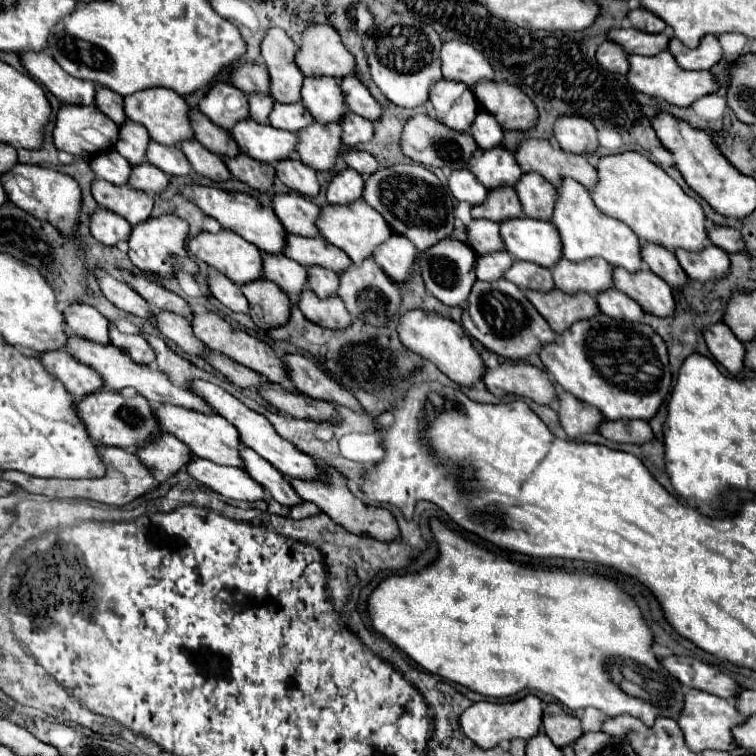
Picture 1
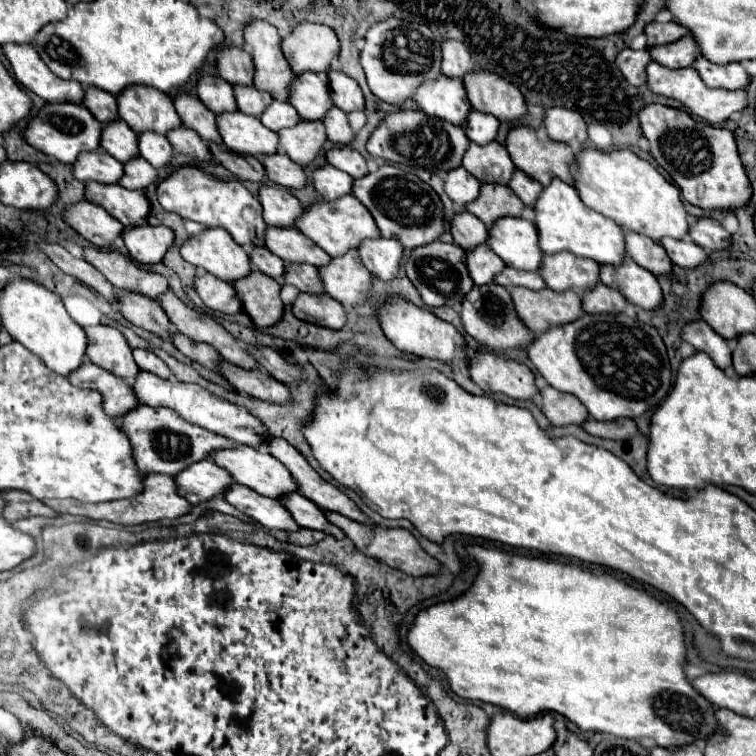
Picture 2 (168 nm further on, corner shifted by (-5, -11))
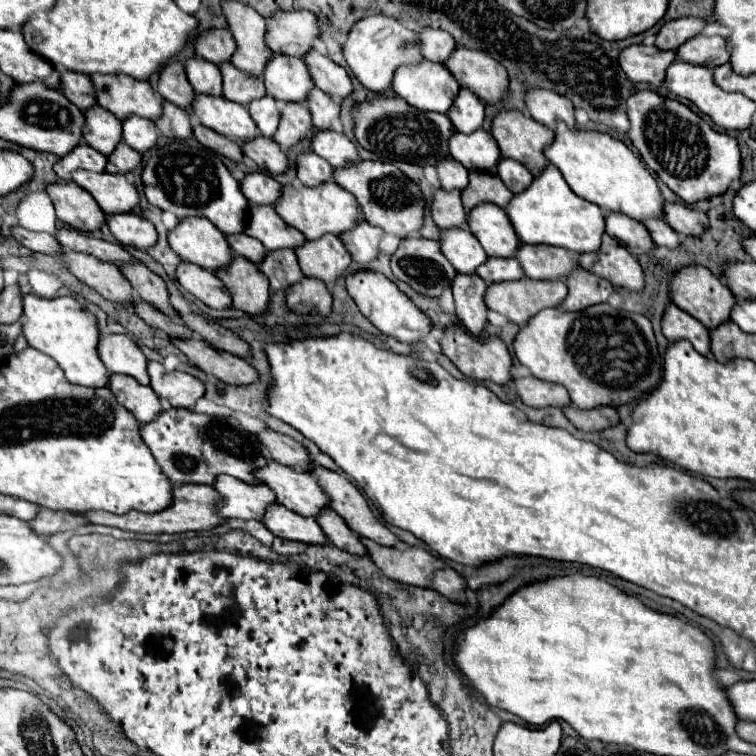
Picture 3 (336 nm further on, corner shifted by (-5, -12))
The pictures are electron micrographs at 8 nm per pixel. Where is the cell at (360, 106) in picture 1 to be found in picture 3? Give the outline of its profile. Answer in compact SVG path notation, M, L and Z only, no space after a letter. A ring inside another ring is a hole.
M316 50L308 52L308 56L304 56L304 62L308 64L316 88L320 88L322 92L340 100L352 94L352 80L342 66L334 64L330 58L322 56Z

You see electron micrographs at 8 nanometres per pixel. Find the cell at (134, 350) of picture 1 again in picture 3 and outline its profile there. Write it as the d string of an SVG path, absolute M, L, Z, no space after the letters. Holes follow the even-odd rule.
M148 362L150 388L160 396L170 400L172 406L190 408L204 394L204 384L186 372L168 372L160 362Z

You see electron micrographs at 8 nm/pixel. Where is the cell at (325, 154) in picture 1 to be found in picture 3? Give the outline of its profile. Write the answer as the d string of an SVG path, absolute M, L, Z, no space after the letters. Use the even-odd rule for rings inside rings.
M284 104L280 126L274 134L274 140L282 148L296 146L312 128L312 116L308 116L308 108L302 104Z

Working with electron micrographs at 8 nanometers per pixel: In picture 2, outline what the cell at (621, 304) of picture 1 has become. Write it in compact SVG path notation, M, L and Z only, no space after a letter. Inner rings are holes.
M600 283L594 289L582 291L580 297L586 313L620 313L626 305L626 299L618 291Z

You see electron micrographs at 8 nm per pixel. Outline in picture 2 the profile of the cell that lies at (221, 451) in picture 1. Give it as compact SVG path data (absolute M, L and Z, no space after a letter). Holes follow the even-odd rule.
M234 445L232 449L220 449L212 455L212 461L224 469L228 469L234 477L236 483L240 485L246 485L254 491L258 491L260 495L264 497L272 497L272 499L282 499L286 495L292 495L292 493L298 493L298 483L292 479L290 471L278 461L274 459L268 451L260 451L260 449L254 449L254 447L246 447L246 445Z

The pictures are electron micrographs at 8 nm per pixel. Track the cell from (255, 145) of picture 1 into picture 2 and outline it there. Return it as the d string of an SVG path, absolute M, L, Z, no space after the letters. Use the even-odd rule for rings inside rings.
M242 111L220 113L216 117L218 133L226 147L246 155L270 155L278 149L274 131L268 131L256 117L244 115Z

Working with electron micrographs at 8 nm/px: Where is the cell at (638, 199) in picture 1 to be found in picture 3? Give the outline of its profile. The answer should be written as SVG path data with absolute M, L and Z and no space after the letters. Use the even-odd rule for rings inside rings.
M560 122L556 124L556 138L544 154L562 172L574 194L600 206L604 212L620 212L638 222L664 216L666 200L656 176L624 142L612 138L610 134L568 130Z

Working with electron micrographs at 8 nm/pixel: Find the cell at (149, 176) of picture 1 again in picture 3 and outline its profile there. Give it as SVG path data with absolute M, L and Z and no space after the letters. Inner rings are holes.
M118 144L116 150L108 156L108 166L106 172L110 174L126 174L136 170L142 164L142 154L128 148L128 144Z

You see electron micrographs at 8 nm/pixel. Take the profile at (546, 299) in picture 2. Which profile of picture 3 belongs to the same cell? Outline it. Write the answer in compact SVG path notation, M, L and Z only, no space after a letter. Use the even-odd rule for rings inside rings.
M516 280L496 282L488 286L486 304L490 310L500 312L508 320L524 326L536 312L560 306L568 288L562 280Z

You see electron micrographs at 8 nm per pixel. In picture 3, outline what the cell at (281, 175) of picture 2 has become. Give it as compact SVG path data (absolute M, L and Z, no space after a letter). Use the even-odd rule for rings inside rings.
M256 136L254 140L244 142L242 150L244 150L244 154L250 160L254 160L258 164L258 168L262 172L268 172L268 174L276 176L276 174L284 174L288 170L288 158L286 158L286 154L270 138Z

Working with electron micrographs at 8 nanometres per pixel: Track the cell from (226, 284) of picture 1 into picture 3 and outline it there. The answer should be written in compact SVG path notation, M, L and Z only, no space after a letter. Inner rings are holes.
M182 262L178 266L178 282L198 300L214 310L226 310L232 306L232 298L220 278L196 264Z

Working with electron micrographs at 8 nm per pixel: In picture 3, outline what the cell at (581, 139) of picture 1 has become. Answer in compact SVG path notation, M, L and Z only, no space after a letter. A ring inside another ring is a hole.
M528 90L526 94L526 106L532 114L532 118L548 128L554 128L558 120L562 120L568 128L576 130L576 120L574 120L574 106L568 98L558 96L556 92L550 90Z

